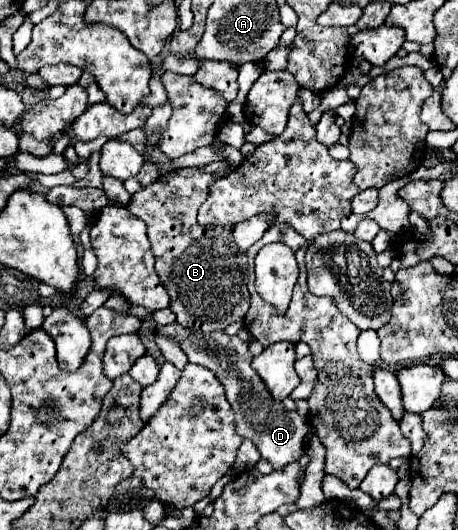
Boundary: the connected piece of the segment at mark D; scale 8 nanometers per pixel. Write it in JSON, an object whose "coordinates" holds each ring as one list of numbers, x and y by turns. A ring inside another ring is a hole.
{"coordinates":[[178,322,170,326,156,328,158,336,172,338,178,342,178,346,184,350,190,362,200,364,208,370,212,370,218,380,224,386,226,400,230,402,234,414,236,414,236,432,242,438,248,438,256,444,262,458,266,458,274,470,284,470,286,464,298,462,304,454,304,436,310,430,310,424,306,418,298,416,298,412,288,412,282,402,276,402,272,394,266,390,266,384,258,376,258,372,250,366,252,354,248,350,248,342,240,340,238,336,228,336,226,332,210,332,210,334,198,334,192,330,186,330]]}

